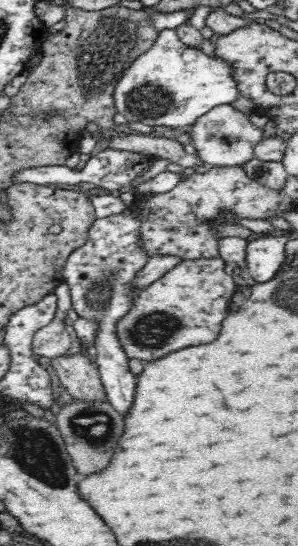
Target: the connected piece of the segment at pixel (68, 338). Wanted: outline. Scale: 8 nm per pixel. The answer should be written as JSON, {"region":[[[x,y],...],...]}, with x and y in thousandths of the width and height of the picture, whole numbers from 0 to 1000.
{"region":[[[211,516],[181,535],[195,546],[188,582],[168,595],[117,608],[107,628],[121,652],[168,658],[232,648],[252,641],[258,628],[228,586],[228,570],[238,566],[235,529]]]}

